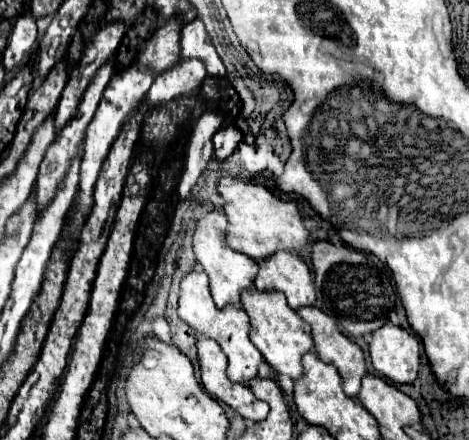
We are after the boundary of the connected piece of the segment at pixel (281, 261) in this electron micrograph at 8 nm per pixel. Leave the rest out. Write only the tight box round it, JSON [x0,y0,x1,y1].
[254,253,316,309]

